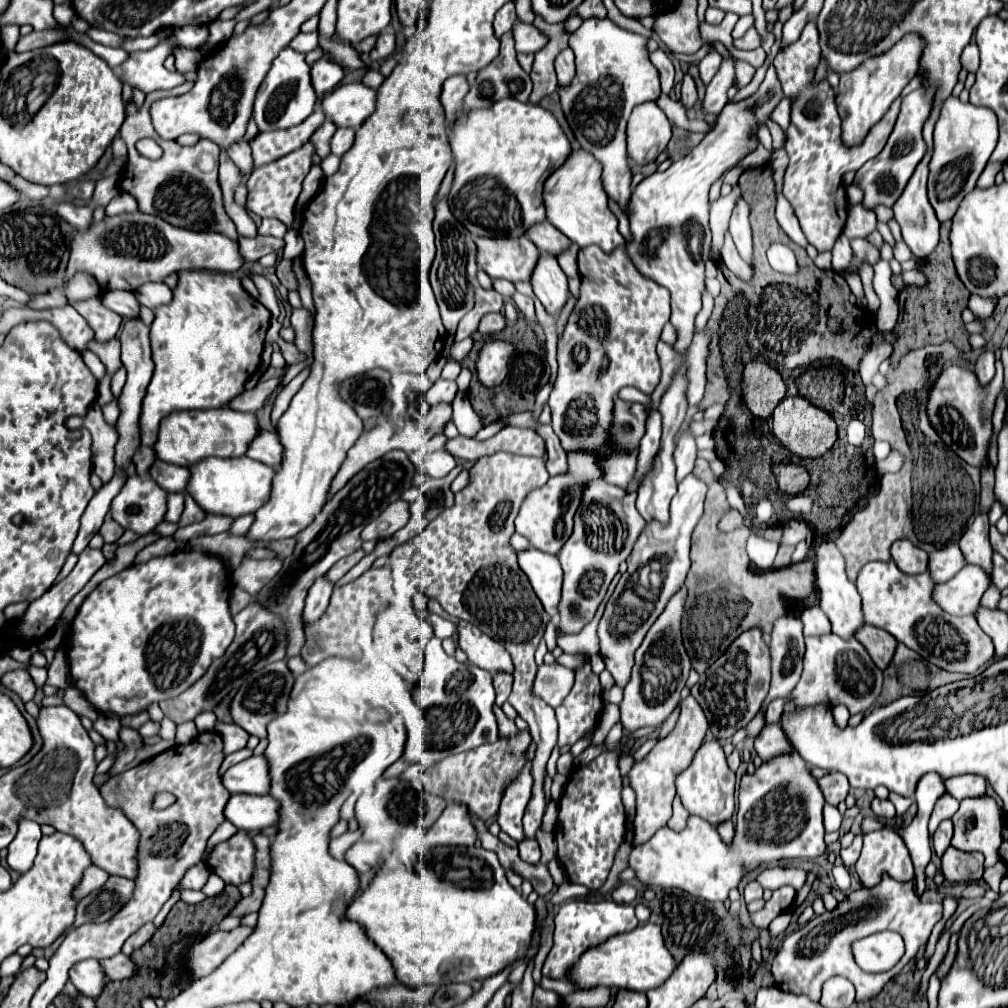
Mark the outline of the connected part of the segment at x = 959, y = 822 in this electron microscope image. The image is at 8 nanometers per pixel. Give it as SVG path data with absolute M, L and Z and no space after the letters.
M983 794L981 798L965 798L961 800L961 806L953 816L955 834L951 846L965 852L981 852L985 856L984 867L995 866L999 862L997 850L1001 846L1001 822L1003 822L1003 810L995 798L987 794Z

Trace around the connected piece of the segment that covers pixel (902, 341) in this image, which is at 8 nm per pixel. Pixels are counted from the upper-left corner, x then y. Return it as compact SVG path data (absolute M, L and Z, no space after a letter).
M951 221L943 222L940 229L941 246L927 258L927 264L921 266L921 270L927 276L927 286L905 286L899 293L899 319L894 328L897 335L895 352L891 356L891 362L901 358L905 352L913 348L922 348L927 345L940 345L946 340L951 340L959 349L964 352L971 351L968 342L969 334L965 330L965 324L959 316L959 330L957 330L957 308L959 314L963 308L967 308L969 290L963 286L963 282L957 278L953 260L951 260L951 246L949 241L949 228Z

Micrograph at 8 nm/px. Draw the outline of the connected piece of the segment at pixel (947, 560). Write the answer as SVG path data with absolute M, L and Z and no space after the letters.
M951 542L949 546L935 550L929 554L929 574L935 584L951 580L961 568L965 566L965 558L959 550L958 542Z

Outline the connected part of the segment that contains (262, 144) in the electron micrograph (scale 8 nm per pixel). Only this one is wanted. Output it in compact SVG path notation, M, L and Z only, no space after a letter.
M317 108L305 122L297 124L295 128L275 130L275 132L259 132L251 140L255 168L263 166L265 162L273 162L273 160L301 148L305 142L309 142L311 134L319 128L319 124L323 120L325 120L323 112L321 112L321 108Z

